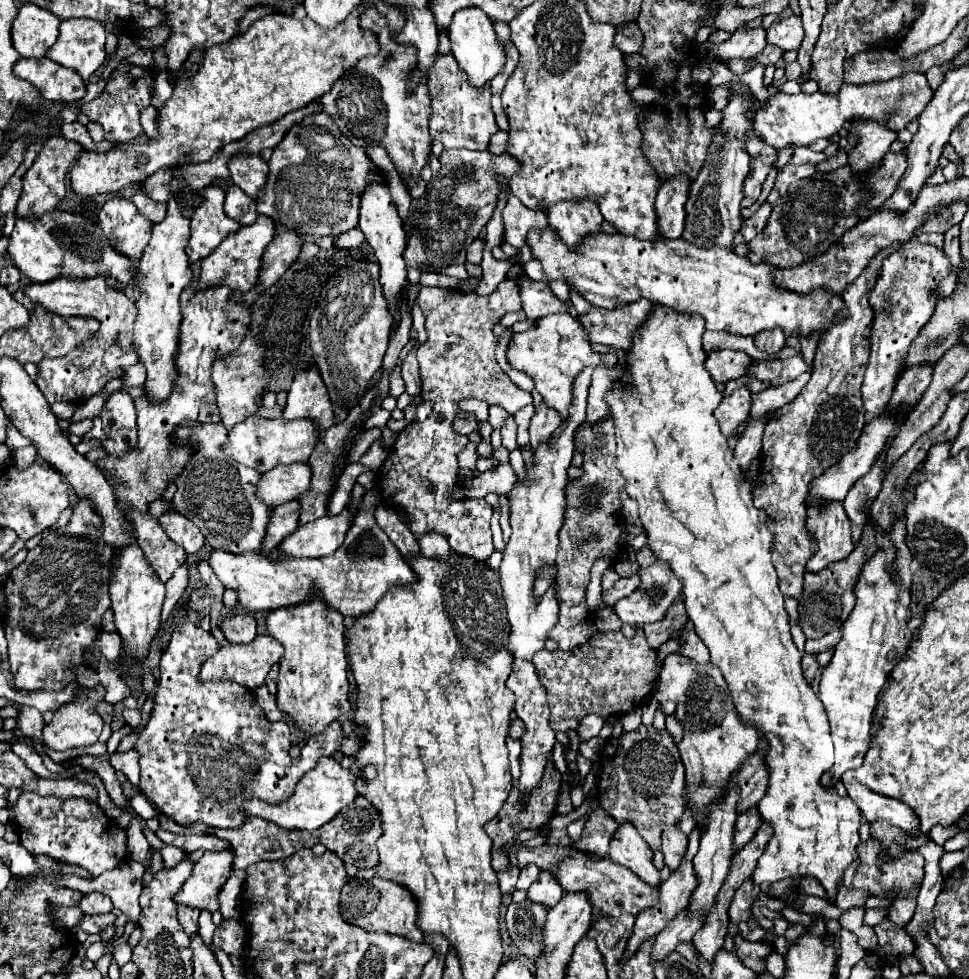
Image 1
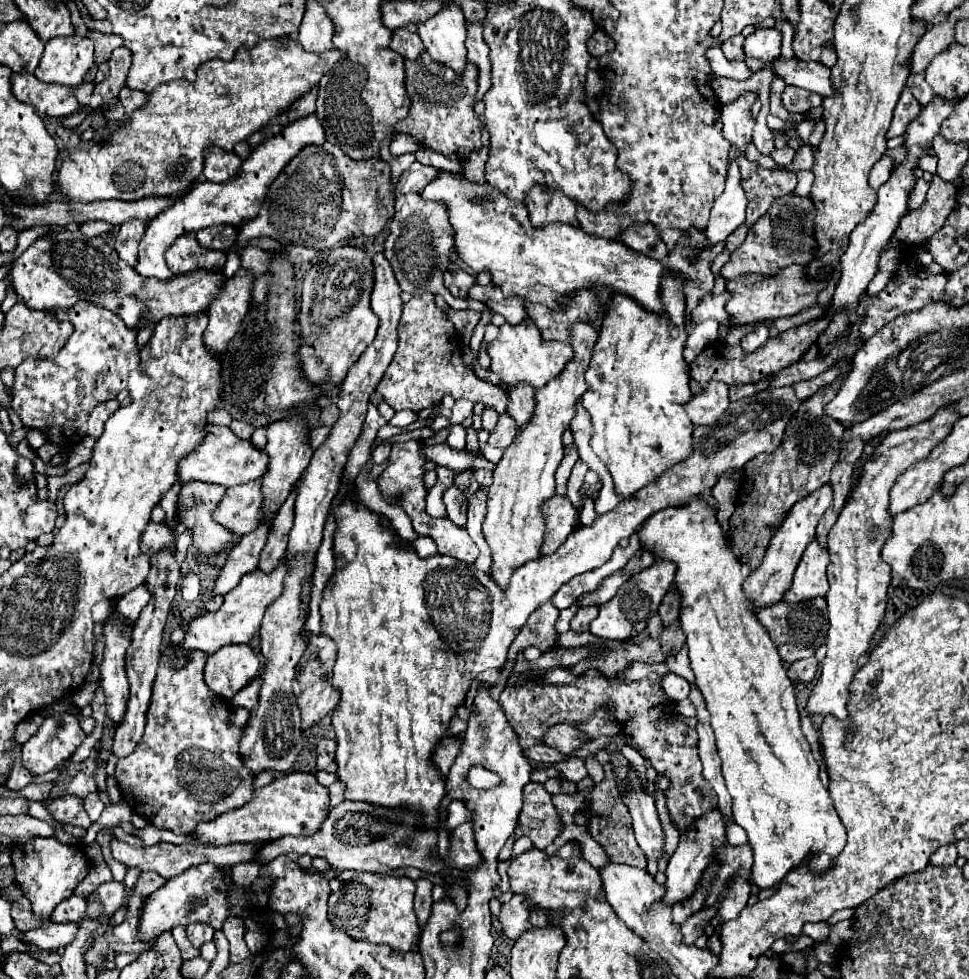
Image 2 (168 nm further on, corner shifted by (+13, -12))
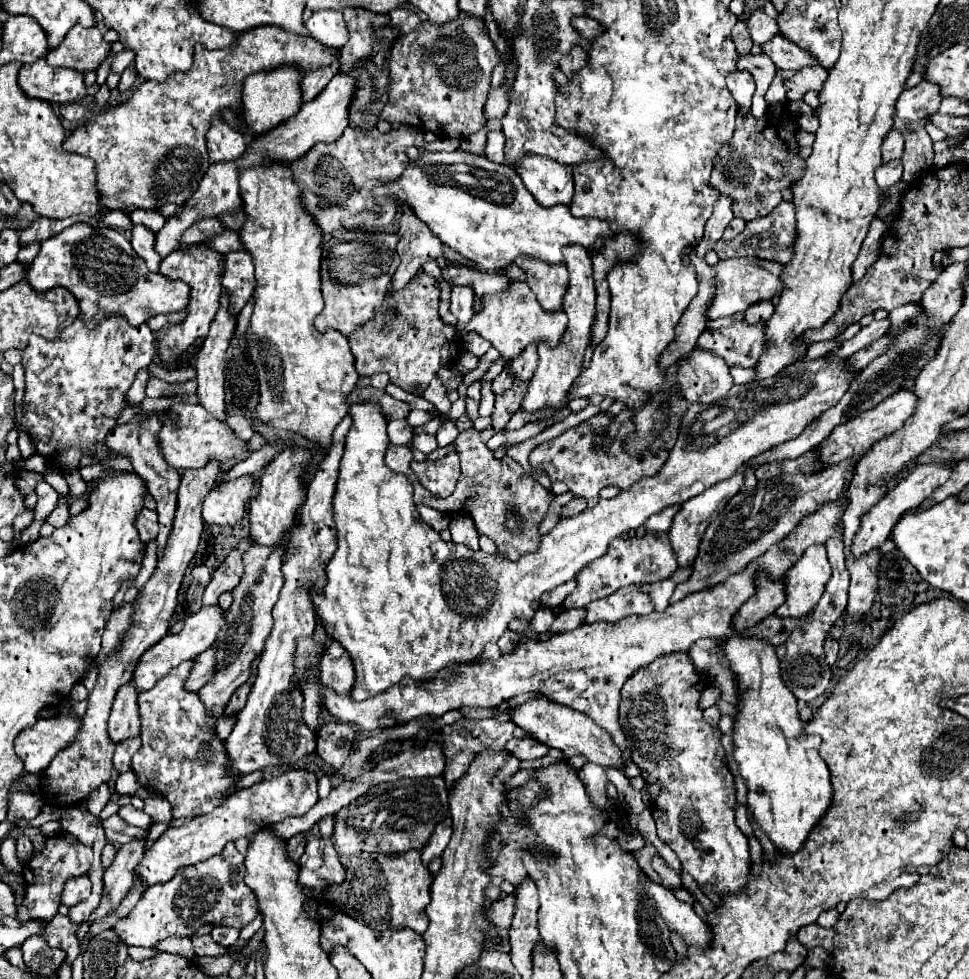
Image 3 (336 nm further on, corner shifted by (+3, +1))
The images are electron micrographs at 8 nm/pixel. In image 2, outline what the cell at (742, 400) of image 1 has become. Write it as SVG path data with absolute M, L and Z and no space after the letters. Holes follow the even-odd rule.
M711 381L703 387L701 395L693 395L693 399L685 403L685 411L693 425L715 425L715 421L719 421L727 411L729 403L729 387L725 383Z

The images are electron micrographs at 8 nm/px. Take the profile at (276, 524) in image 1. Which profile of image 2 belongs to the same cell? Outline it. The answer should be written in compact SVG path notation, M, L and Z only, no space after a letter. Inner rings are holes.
M261 523L255 531L243 535L237 543L235 549L231 549L231 553L227 555L227 563L223 565L215 589L215 595L225 595L229 593L245 573L251 573L257 569L259 565L259 555L261 549L267 541L267 533L269 533L269 523Z

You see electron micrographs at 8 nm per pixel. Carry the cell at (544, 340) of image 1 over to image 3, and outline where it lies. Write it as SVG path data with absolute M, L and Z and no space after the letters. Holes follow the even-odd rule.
M513 280L509 290L503 294L485 294L481 296L481 308L467 324L457 324L459 332L477 332L481 338L489 340L501 356L513 360L529 342L545 340L549 346L557 346L567 328L567 316L563 312L545 312L529 286L525 282Z

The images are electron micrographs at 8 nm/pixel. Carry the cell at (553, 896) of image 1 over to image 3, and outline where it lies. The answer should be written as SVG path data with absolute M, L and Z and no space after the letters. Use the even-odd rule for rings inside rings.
M505 896L497 902L493 902L489 908L485 908L485 916L489 916L489 922L501 930L511 926L511 918L515 912L515 898Z

